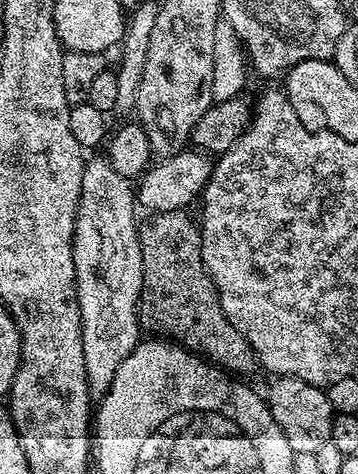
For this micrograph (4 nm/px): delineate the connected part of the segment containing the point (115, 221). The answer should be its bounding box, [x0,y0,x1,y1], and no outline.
[71,155,144,400]

